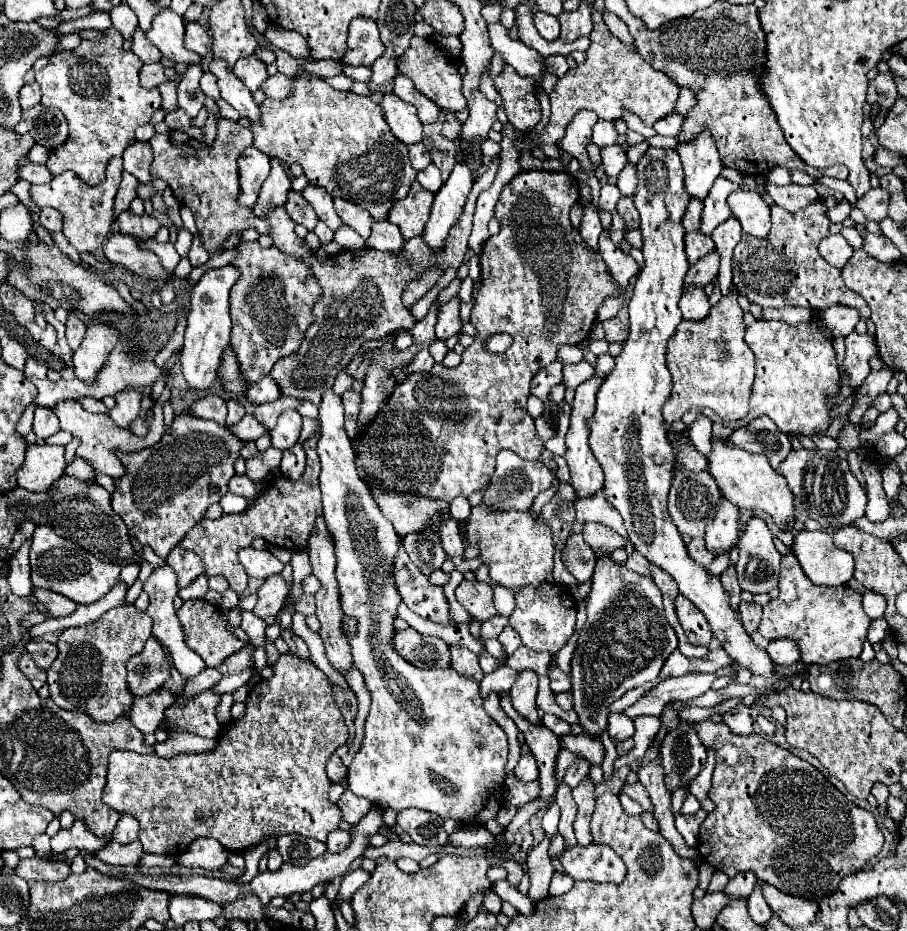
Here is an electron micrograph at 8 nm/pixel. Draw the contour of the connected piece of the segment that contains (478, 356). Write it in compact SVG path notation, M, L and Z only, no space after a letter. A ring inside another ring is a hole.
M529 170L529 172L519 172L501 192L501 198L495 206L495 218L501 222L501 232L497 236L491 236L485 244L483 244L483 252L481 252L481 286L479 292L475 294L475 304L471 310L471 318L469 322L475 326L475 330L479 332L479 336L475 338L475 342L465 348L463 354L463 362L457 368L447 368L441 364L433 364L431 370L427 372L413 372L409 374L409 378L403 384L397 384L391 400L387 400L387 404L383 406L383 412L379 412L379 420L375 420L375 424L371 424L371 428L367 428L367 436L355 441L355 464L360 469L360 476L365 480L369 486L371 482L387 488L387 490L394 490L399 488L399 492L417 492L421 496L435 496L439 500L455 500L457 496L465 496L469 498L473 492L477 492L479 488L483 488L485 484L489 484L493 472L495 472L495 456L499 450L511 450L517 456L525 458L525 460L539 460L541 452L545 450L545 442L537 436L533 418L527 414L527 396L529 396L529 384L531 378L537 374L539 368L545 368L547 364L551 364L557 358L557 348L561 344L581 344L583 340L589 338L591 328L597 320L597 308L601 306L601 302L607 296L617 296L619 288L613 282L603 258L599 252L593 252L585 246L585 242L581 240L579 232L571 226L569 222L569 210L573 204L579 202L579 184L577 180L569 174L569 172L547 172L547 170ZM571 290L573 294L587 294L587 304L571 304ZM493 332L505 332L509 336L513 336L513 344L507 352L503 354L489 354L483 348L483 340L493 334Z

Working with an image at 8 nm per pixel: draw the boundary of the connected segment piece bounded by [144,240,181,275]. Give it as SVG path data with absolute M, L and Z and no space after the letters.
M151 240L144 245L144 248L155 252L155 254L159 256L163 268L165 268L169 274L173 275L177 264L181 260L181 257L179 254L177 254L173 243L158 243L154 240Z

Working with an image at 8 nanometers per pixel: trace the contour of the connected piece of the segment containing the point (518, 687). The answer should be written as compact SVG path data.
M523 670L519 672L513 688L509 690L511 696L511 704L513 708L531 724L541 726L539 714L537 714L537 704L535 704L535 696L537 696L537 672L533 670Z

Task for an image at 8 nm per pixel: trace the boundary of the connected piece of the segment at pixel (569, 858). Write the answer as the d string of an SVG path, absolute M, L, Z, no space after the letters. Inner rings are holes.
M603 844L575 846L571 850L565 850L561 856L561 864L573 880L591 880L599 884L619 884L625 880L627 872L623 860L609 846Z

